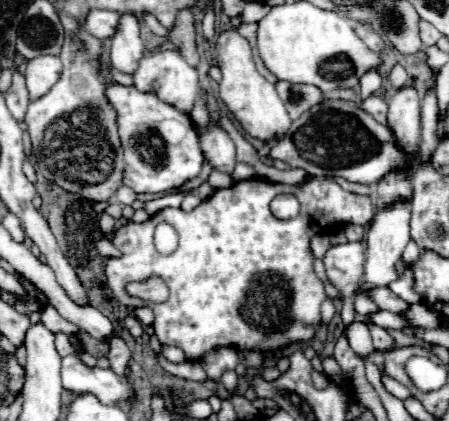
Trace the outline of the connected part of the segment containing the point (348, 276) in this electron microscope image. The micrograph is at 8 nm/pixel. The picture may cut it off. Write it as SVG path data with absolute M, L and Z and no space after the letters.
M346 242L330 246L324 254L324 266L328 280L344 294L342 322L350 324L356 318L354 296L358 294L360 280L364 276L364 248L360 242Z

